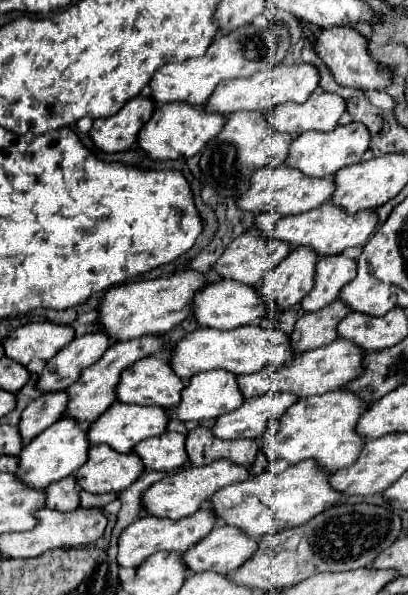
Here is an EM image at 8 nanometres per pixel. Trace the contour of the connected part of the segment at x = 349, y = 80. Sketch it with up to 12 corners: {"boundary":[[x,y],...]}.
{"boundary":[[349,26],[313,32],[313,52],[341,86],[381,90],[375,64]]}

